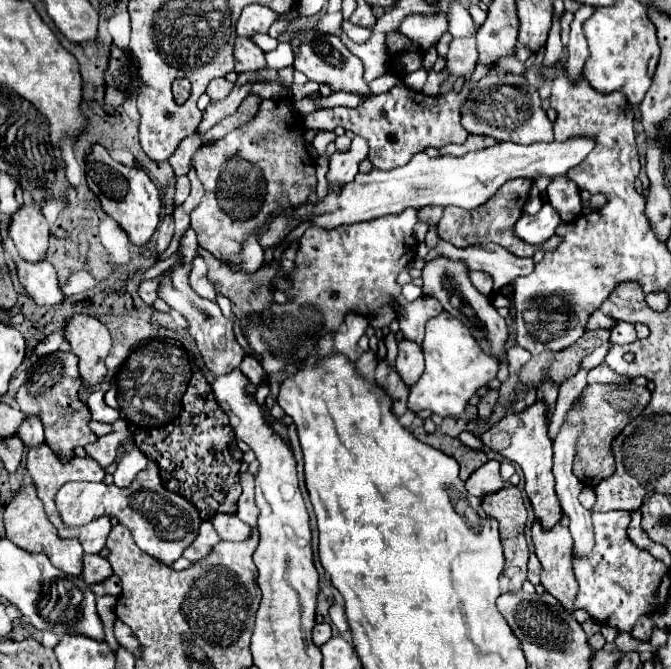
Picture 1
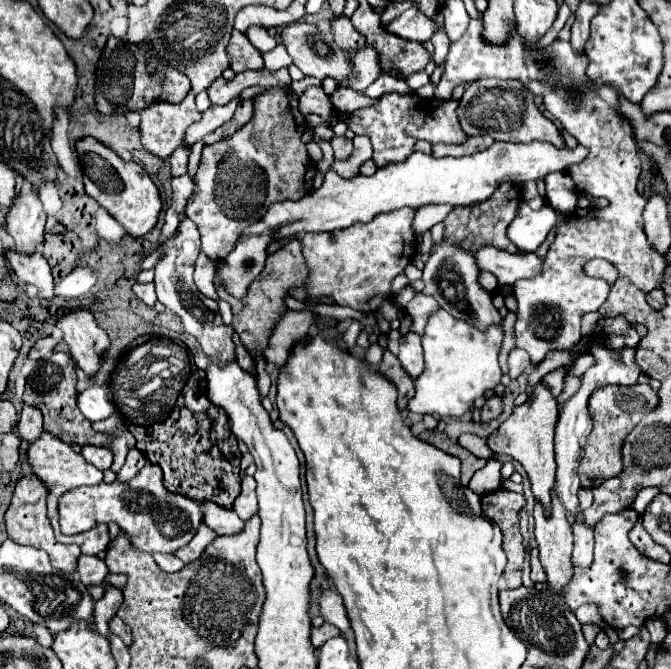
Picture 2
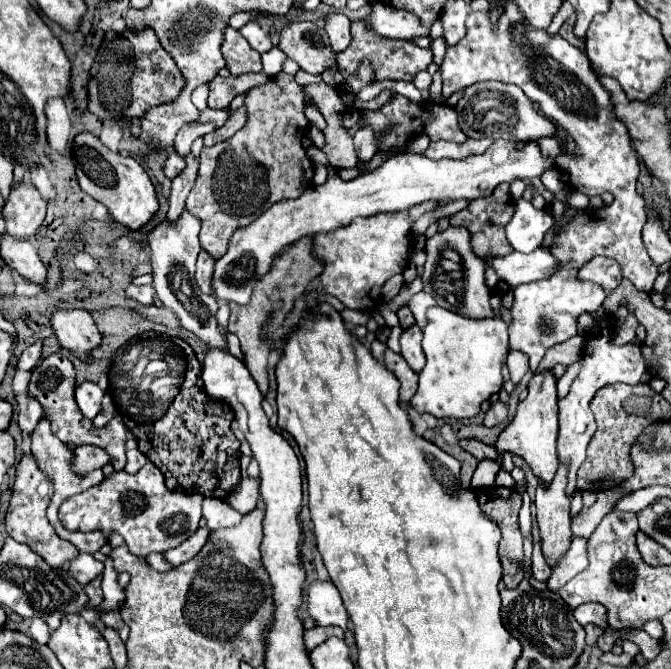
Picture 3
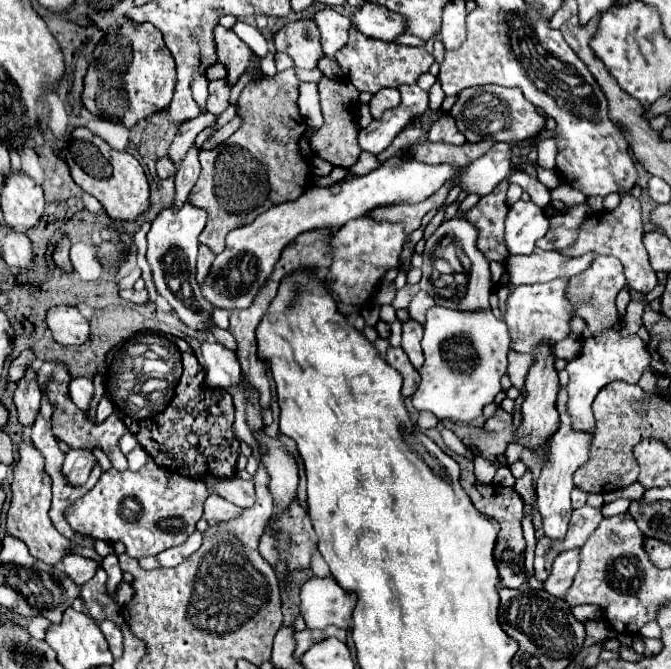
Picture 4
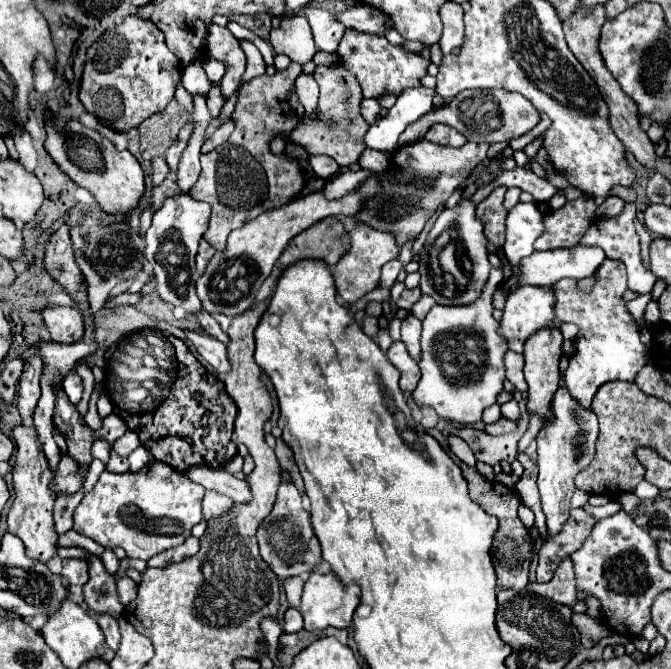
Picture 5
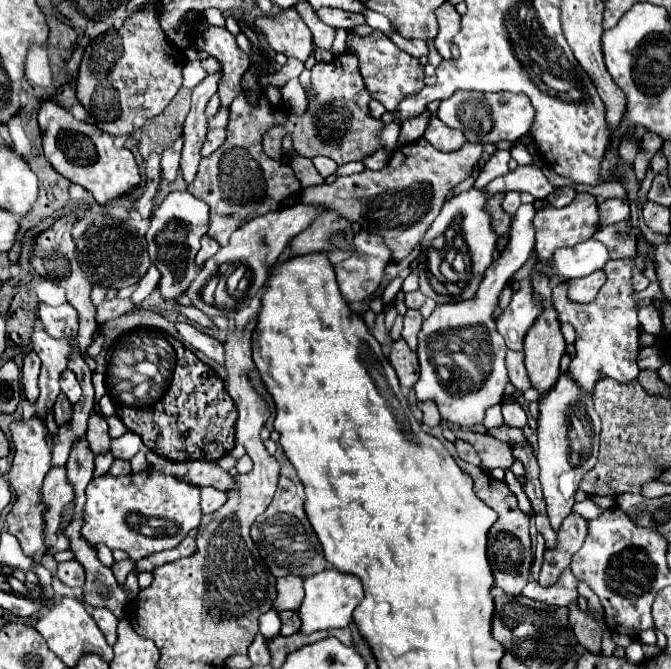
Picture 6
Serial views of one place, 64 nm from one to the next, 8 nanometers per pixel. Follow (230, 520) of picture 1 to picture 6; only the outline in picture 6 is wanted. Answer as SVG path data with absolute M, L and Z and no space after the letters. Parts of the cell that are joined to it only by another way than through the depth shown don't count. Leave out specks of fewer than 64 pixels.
M200 488L200 492L202 492L202 514L214 512L226 502L226 494L216 488Z

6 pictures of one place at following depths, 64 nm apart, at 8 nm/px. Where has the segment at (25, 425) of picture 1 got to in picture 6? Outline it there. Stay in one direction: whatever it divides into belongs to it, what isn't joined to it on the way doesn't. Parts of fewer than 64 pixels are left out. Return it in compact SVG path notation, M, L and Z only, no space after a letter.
M26 352L22 358L22 390L26 400L36 402L38 398L38 372L40 372L40 358L36 352Z

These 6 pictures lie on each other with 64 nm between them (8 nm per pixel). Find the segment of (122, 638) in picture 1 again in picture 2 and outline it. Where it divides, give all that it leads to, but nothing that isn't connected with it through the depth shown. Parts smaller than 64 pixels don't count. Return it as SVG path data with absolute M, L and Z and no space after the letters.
M114 616L110 622L108 622L108 626L110 626L110 632L114 632L114 634L118 634L122 640L124 640L124 644L130 644L132 642L132 636L130 636L130 628L118 618L118 616Z

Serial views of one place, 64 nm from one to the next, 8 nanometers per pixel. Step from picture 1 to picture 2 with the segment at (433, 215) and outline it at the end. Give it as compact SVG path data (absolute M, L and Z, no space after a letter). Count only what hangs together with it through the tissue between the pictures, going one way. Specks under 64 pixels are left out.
M442 204L442 206L424 206L416 212L416 218L414 218L414 232L416 234L424 234L426 230L430 230L434 224L442 222L448 212L452 210L450 204Z

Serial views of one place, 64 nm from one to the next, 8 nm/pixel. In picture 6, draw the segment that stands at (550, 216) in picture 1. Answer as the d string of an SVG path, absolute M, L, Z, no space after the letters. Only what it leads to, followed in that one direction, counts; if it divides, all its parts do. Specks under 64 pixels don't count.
M522 204L512 216L510 224L510 242L484 272L484 280L474 298L454 304L438 304L430 318L424 320L424 326L418 334L418 362L420 362L420 380L416 382L418 400L434 400L442 420L458 426L476 426L482 424L484 412L500 404L504 398L504 388L510 382L506 372L506 352L508 346L504 338L496 332L494 308L498 306L498 296L506 284L512 282L514 274L524 266L534 248L534 206Z

